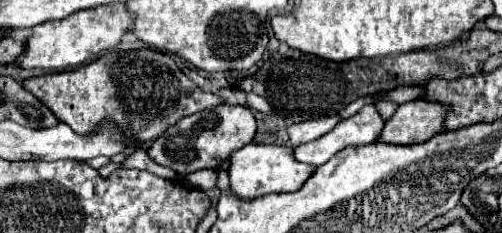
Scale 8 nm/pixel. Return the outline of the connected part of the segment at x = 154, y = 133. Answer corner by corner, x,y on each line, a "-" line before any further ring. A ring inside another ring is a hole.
137,49
137,51
111,51
103,57
95,59
89,65
81,65
73,71
63,73
47,73
39,77
31,77
23,81
25,89
31,91
39,101
43,101
59,121
67,123
75,133
87,135
97,129
99,121
105,117
111,117
125,133
131,133
131,137
137,137
139,141
153,141
157,139
165,129
175,125
179,119
189,117
197,111
217,107
225,103
223,97
217,97
213,93
207,93
199,89
175,63
175,59
167,53
153,51
153,49

